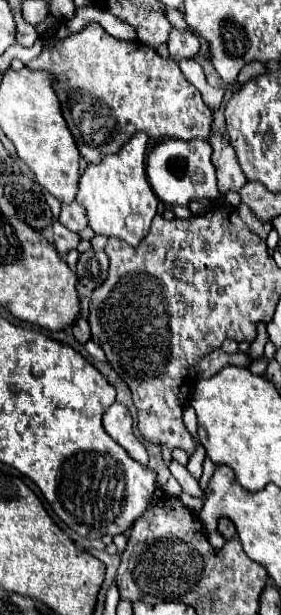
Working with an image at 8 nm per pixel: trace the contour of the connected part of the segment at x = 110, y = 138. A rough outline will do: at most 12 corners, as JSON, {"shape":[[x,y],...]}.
{"shape":[[88,25],[36,57],[80,155],[208,139],[172,59]]}

